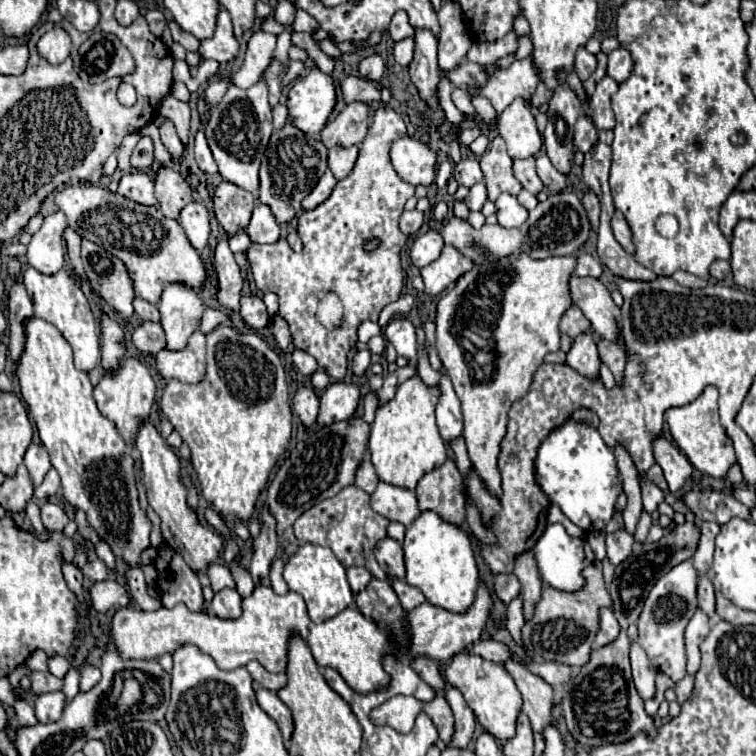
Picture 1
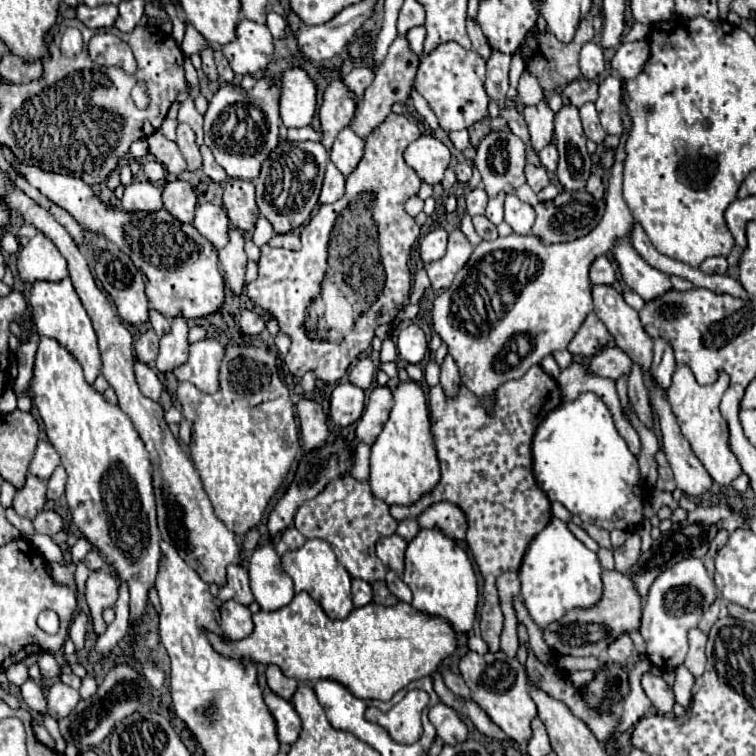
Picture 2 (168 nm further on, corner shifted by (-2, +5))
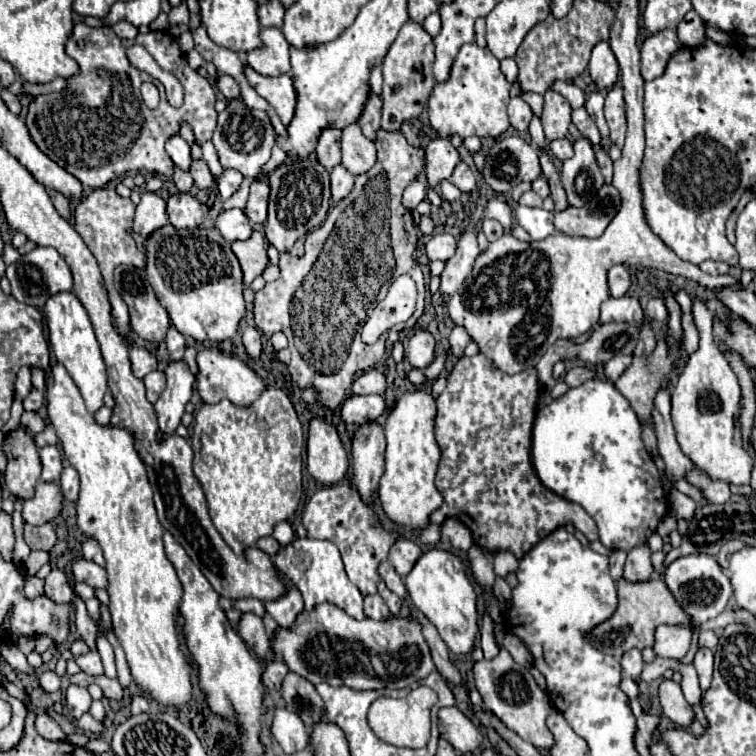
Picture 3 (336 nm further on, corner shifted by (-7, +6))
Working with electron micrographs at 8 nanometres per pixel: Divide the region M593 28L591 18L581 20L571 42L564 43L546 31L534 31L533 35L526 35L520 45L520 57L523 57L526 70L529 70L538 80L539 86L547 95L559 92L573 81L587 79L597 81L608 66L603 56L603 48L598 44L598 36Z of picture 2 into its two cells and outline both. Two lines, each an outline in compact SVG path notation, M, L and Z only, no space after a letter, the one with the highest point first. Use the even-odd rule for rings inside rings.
M586 17L579 23L575 37L569 43L559 41L549 29L543 32L534 31L533 35L526 35L520 45L520 57L523 57L526 70L535 76L544 93L549 95L559 92L569 83L583 79L580 70L581 47L587 42L597 40L598 36L595 32L591 18Z
M598 40L587 42L581 47L580 70L584 79L597 81L607 66L603 48L598 44Z

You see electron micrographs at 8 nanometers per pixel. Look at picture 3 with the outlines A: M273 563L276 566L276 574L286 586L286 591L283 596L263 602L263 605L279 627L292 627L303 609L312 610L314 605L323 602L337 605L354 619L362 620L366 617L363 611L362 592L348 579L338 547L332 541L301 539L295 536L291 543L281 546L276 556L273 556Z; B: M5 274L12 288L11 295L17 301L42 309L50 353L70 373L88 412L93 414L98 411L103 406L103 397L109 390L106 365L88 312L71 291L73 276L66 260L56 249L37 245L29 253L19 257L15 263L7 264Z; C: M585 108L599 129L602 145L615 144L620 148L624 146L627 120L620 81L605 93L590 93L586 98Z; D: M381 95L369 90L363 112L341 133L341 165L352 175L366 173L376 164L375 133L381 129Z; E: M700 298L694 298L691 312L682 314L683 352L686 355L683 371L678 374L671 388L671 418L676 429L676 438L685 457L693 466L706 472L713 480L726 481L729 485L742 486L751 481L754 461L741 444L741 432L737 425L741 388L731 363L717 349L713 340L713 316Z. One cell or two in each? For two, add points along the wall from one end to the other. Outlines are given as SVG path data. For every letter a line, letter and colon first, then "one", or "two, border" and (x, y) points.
A: two, border (276, 567), (296, 585), (303, 600), (304, 608)
B: two, border (70, 291), (55, 292), (45, 301), (42, 309)
C: two, border (604, 93), (602, 114), (608, 127), (610, 143)
D: two, border (355, 121), (361, 131), (374, 141)
E: two, border (691, 312), (692, 322), (698, 333), (698, 345), (694, 352), (686, 356)

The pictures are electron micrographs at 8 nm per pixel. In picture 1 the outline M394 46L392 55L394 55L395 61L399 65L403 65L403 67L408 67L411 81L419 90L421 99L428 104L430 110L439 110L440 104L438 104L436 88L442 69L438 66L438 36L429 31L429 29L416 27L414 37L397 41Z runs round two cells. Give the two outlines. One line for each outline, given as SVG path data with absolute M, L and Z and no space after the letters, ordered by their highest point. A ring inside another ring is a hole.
M416 27L414 34L414 57L408 65L411 76L419 95L430 110L440 108L436 96L436 88L442 69L438 66L438 36L429 29Z
M414 37L397 41L394 46L392 55L394 55L395 61L403 67L408 67L414 57Z

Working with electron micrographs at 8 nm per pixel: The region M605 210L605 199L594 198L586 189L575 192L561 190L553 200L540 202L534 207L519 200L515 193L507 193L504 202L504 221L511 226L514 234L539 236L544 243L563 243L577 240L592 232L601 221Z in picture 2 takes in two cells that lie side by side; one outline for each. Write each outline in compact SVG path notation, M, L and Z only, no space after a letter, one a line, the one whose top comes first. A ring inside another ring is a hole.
M584 189L583 191L568 192L561 190L551 201L540 202L534 206L536 221L532 235L542 238L544 243L563 243L577 240L592 232L602 219L606 210L605 199L596 199L594 195Z
M507 193L504 202L504 221L511 226L514 234L530 236L536 221L536 211L534 207L519 200L515 193Z

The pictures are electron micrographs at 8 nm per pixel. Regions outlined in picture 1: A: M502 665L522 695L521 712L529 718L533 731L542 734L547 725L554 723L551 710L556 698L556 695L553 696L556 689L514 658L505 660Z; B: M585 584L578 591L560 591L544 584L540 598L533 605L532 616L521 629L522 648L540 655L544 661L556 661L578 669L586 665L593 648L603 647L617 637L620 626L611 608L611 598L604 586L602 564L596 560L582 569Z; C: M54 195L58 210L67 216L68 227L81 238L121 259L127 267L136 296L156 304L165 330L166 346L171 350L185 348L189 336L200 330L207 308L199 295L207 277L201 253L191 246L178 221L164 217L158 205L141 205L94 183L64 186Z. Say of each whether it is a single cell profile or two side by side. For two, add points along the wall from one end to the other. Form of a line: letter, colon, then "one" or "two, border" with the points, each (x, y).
A: one
B: two, border (610, 607), (603, 606), (598, 611), (593, 647)
C: two, border (198, 290), (181, 281), (170, 282), (162, 290), (156, 304)

